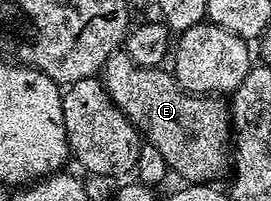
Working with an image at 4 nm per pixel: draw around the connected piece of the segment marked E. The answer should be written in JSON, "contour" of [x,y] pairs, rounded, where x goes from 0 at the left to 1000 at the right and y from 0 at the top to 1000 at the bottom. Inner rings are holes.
{"contour":[[[443,239],[402,279],[373,353],[380,433],[432,537],[446,537],[472,597],[546,711],[557,711],[616,801],[620,851],[664,866],[690,915],[779,915],[845,846],[845,692],[860,647],[845,622],[845,527],[819,483],[697,468],[672,448],[646,398],[642,363],[583,328],[509,328],[476,284],[465,244]]]}

